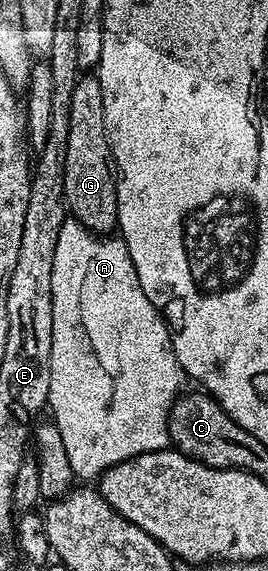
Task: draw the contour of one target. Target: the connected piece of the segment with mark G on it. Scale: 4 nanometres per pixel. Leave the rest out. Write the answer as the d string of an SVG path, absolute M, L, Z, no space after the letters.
M83 75L75 82L73 99L69 103L69 139L65 151L65 175L63 176L63 200L70 216L80 221L90 233L111 235L119 224L117 215L117 187L115 160L105 131L105 103L101 99L101 83L98 76Z

